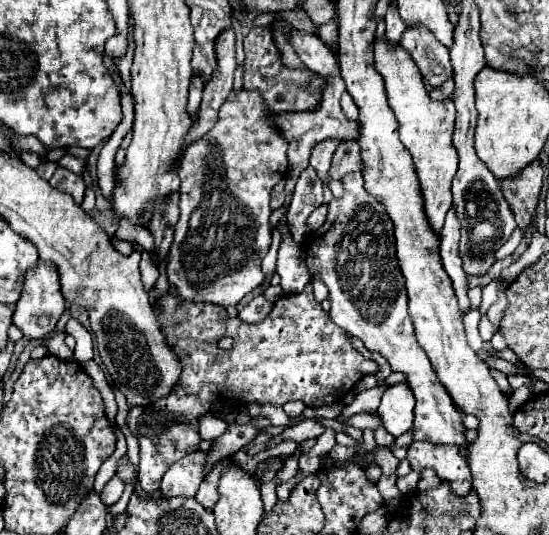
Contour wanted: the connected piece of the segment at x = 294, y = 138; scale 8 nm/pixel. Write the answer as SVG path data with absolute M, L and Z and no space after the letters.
M326 79L326 99L322 101L320 109L316 113L280 113L278 119L278 127L282 127L282 133L288 139L290 145L290 171L286 173L286 193L290 195L294 191L296 179L298 175L308 167L308 159L310 159L310 151L318 141L324 139L340 139L340 141L348 141L348 139L358 139L360 137L360 125L358 121L350 121L342 109L340 109L340 95L342 95L342 79Z

